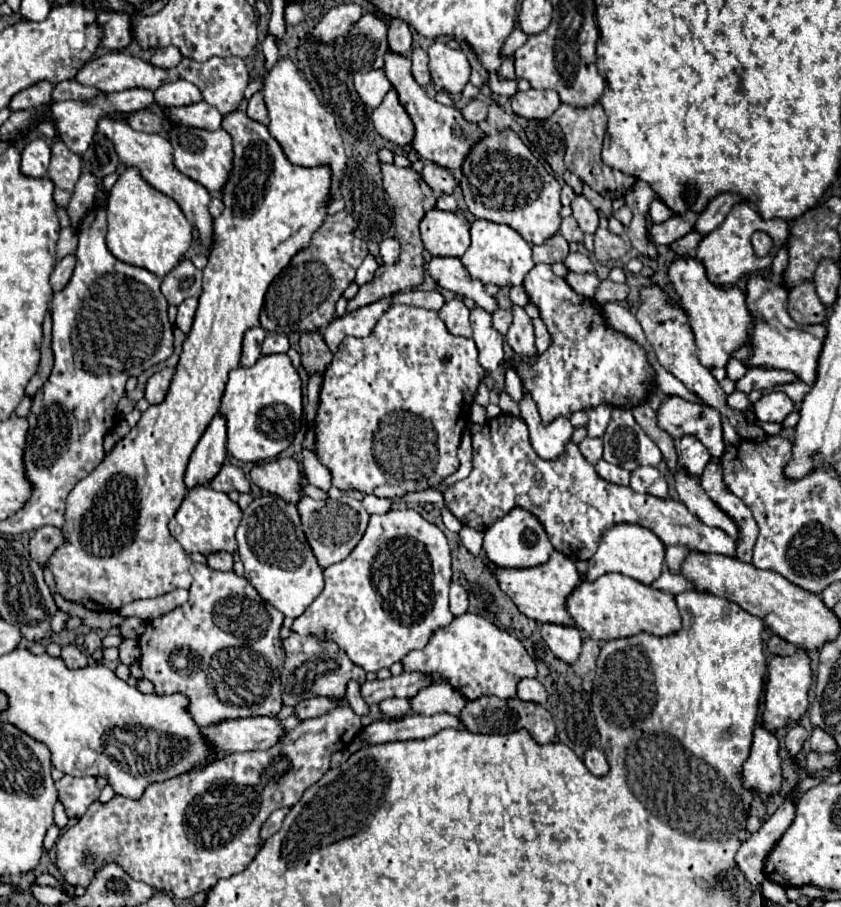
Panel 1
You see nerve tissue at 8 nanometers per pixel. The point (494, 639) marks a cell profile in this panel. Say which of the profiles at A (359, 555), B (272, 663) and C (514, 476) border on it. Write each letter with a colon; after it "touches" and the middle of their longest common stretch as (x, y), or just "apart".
A: touches (427, 640)
B: apart
C: apart

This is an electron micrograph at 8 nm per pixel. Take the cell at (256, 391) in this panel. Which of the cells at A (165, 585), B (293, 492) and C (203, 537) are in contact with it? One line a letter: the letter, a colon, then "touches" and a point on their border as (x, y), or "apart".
A: touches (225, 386)
B: touches (266, 460)
C: apart

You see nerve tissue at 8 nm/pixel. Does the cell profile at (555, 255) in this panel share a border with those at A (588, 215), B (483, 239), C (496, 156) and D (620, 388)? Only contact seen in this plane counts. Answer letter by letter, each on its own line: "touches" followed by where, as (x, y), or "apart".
A: apart
B: touches (531, 255)
C: touches (545, 241)
D: touches (543, 263)

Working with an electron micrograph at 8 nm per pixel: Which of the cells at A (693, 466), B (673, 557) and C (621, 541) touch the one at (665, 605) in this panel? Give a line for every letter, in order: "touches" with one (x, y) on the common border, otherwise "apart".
A: apart
B: apart
C: touches (618, 573)

